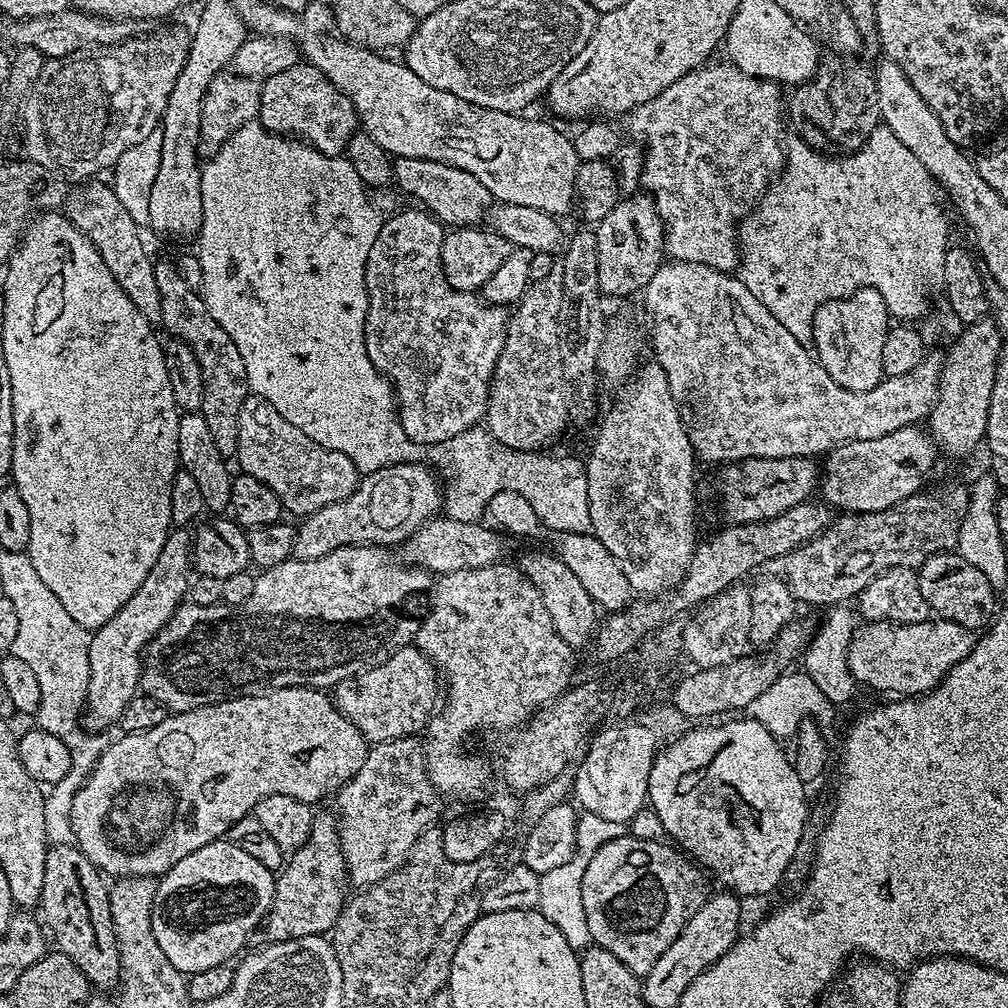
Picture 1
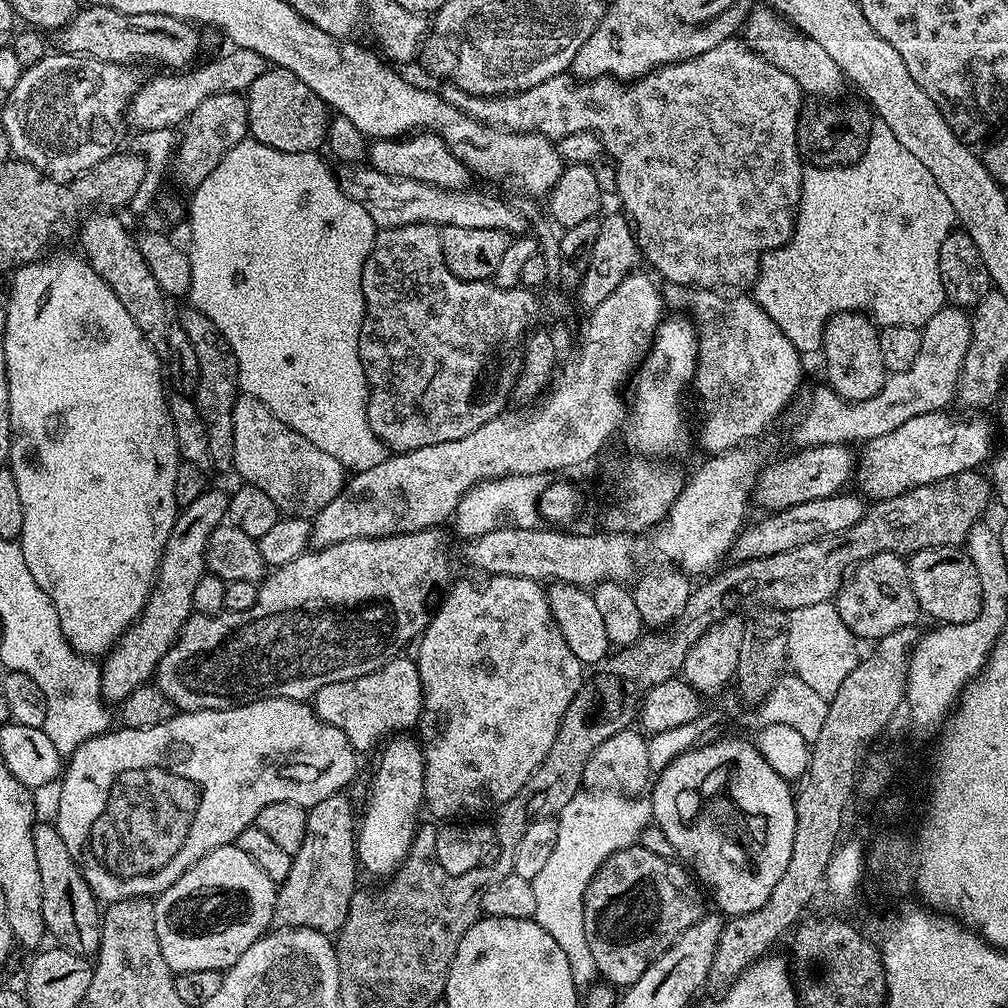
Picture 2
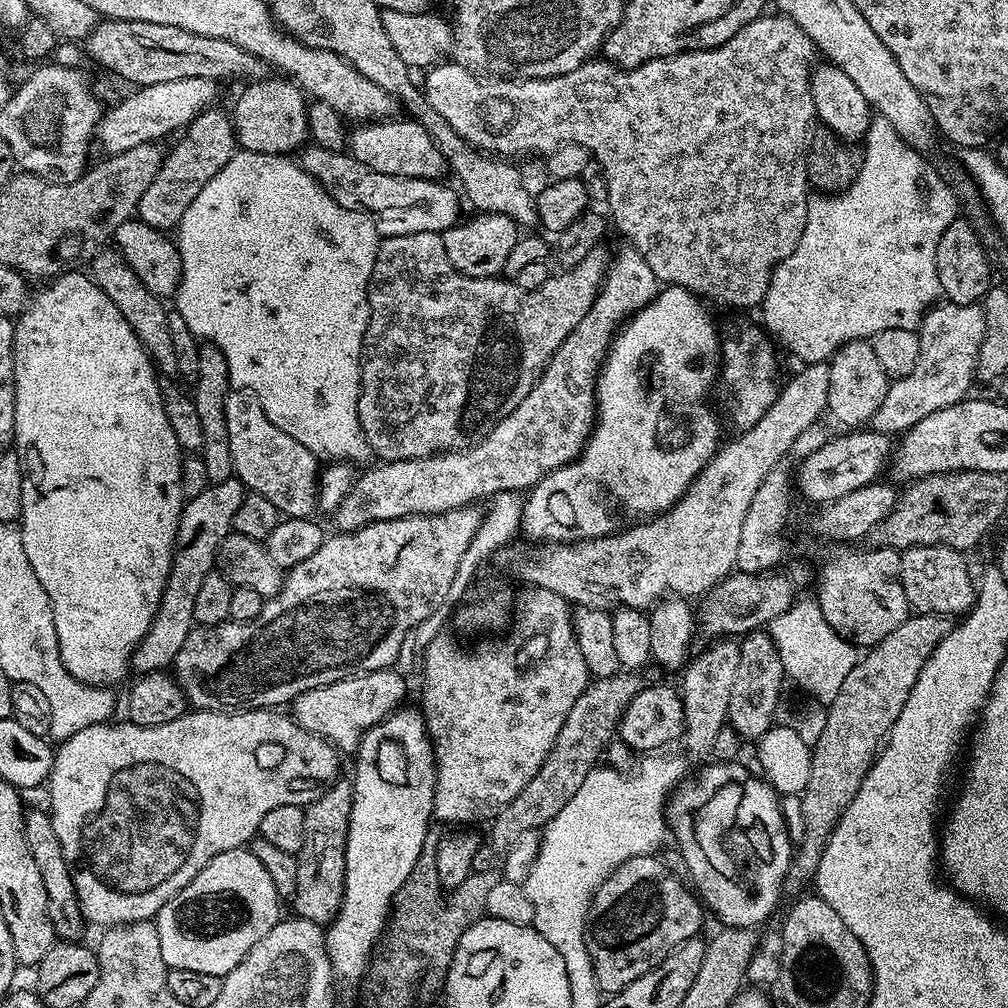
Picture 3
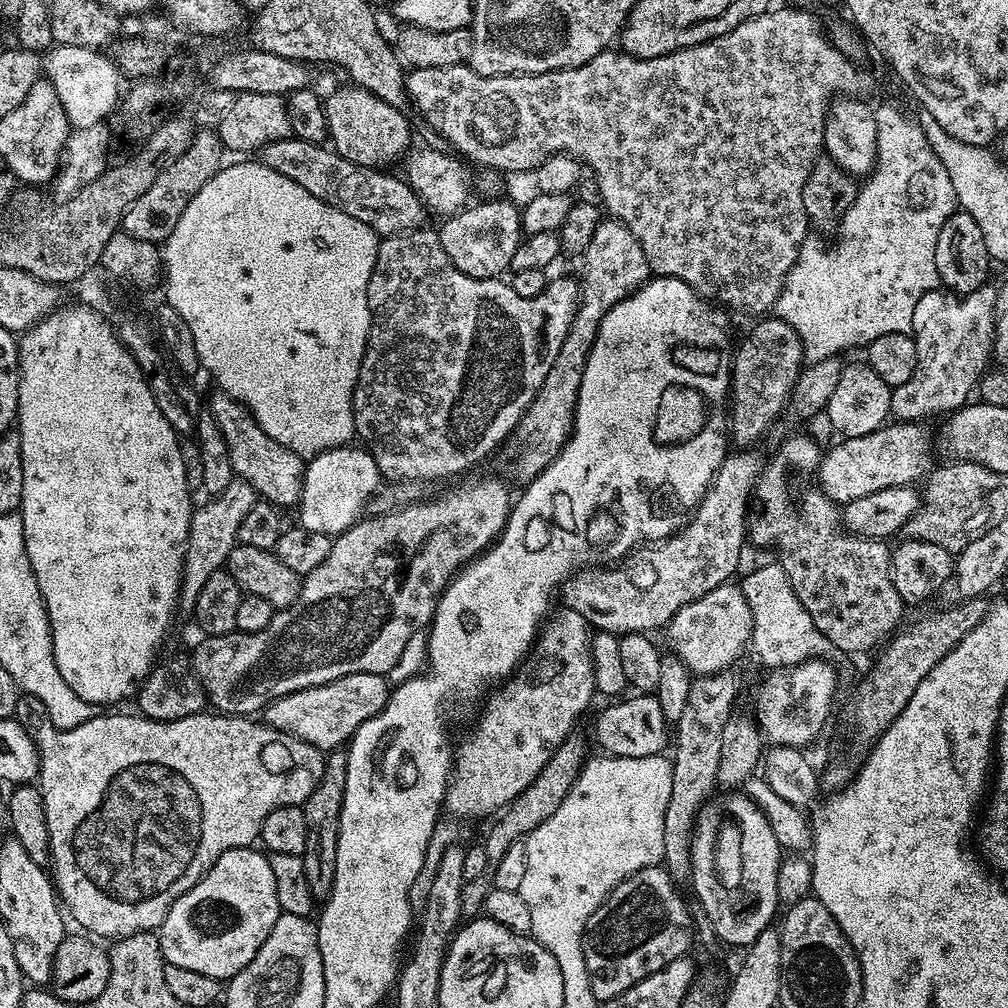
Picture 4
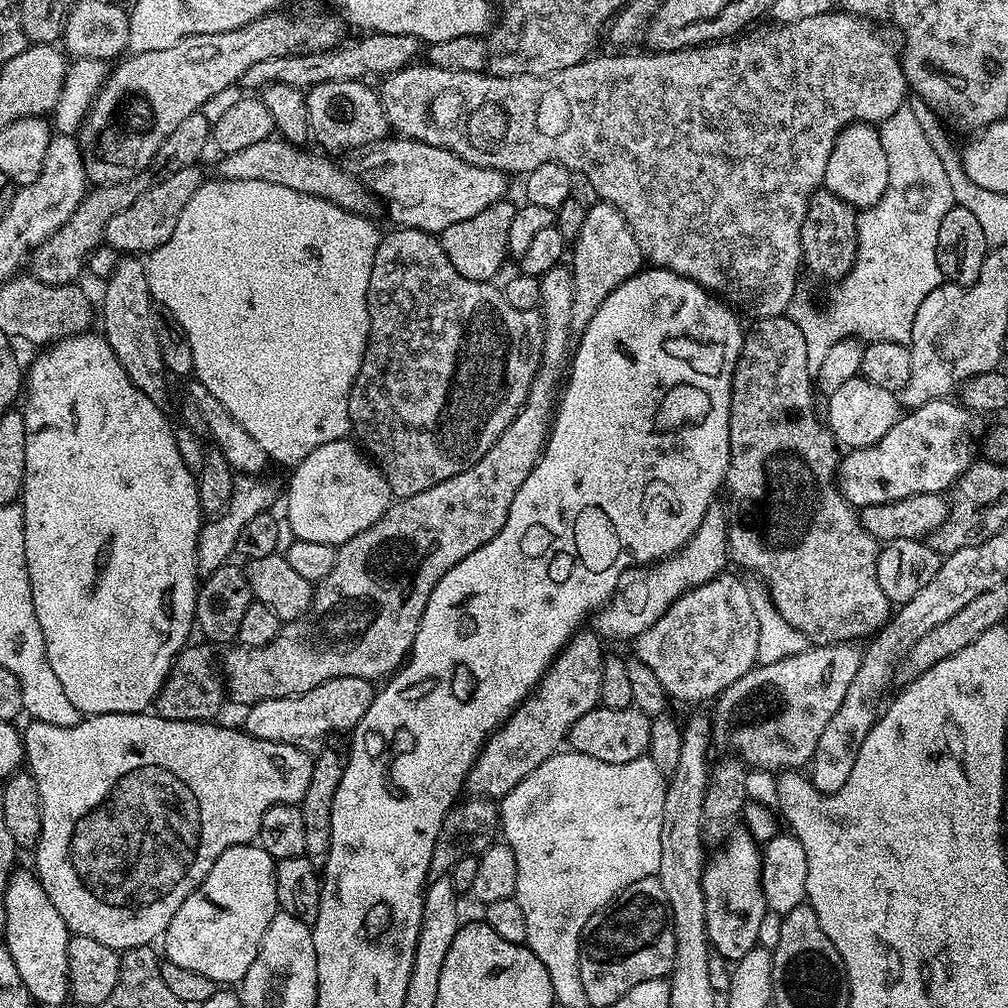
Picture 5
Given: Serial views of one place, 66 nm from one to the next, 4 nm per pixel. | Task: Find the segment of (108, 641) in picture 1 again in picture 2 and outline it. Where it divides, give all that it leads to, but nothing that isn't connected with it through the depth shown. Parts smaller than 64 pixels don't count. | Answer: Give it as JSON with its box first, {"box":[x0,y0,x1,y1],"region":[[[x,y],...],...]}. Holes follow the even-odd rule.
{"box":[100,488,228,705],"region":[[[208,488],[192,504],[179,509],[174,530],[170,530],[170,538],[166,538],[166,546],[162,550],[156,579],[152,581],[152,593],[140,611],[140,617],[120,635],[111,651],[103,657],[100,692],[109,705],[123,704],[125,698],[134,694],[134,690],[155,677],[158,662],[162,662],[166,650],[174,646],[182,626],[186,626],[193,616],[194,586],[198,586],[198,578],[206,574],[204,555],[210,534],[214,534],[219,524],[225,523],[228,498],[227,491]]]}

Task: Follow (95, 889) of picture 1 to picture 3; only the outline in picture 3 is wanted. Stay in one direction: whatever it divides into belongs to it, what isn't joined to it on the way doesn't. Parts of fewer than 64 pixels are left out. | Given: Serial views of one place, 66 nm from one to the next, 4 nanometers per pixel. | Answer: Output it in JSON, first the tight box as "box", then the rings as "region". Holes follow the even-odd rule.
{"box":[25,807,86,942],"region":[[[29,807],[25,811],[26,846],[30,846],[30,854],[34,854],[34,866],[38,866],[38,874],[42,874],[42,886],[46,886],[46,902],[53,933],[60,940],[76,942],[81,939],[80,931],[86,928],[86,921],[80,912],[78,894],[74,890],[72,875],[68,870],[66,858],[62,854],[62,844],[58,842],[58,834],[54,834],[54,822],[51,815],[43,807],[41,808]]]}

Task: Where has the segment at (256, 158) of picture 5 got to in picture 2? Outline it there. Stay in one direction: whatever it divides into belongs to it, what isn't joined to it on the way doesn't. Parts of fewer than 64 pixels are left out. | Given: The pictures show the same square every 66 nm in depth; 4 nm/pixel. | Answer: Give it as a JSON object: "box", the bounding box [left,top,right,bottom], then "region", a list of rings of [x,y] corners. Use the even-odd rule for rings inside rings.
{"box":[342,166,530,238],"region":[[[348,166],[342,172],[342,187],[354,202],[358,202],[370,214],[377,229],[397,228],[411,224],[433,226],[470,226],[474,230],[502,230],[515,238],[525,235],[530,220],[512,204],[506,204],[494,196],[483,196],[480,192],[465,190],[454,192],[432,187],[417,180],[402,180],[382,174],[371,166]]]}

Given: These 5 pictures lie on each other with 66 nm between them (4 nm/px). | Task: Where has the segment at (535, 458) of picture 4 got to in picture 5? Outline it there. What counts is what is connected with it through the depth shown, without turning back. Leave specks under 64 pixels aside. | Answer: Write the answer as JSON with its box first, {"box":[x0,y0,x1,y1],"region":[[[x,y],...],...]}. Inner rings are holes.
{"box":[570,202,646,333],"region":[[[596,202],[586,214],[586,222],[582,222],[582,230],[574,237],[574,247],[570,252],[570,271],[574,282],[574,306],[572,307],[572,331],[584,333],[590,318],[610,298],[610,294],[622,282],[629,280],[636,272],[645,267],[646,261],[638,246],[638,238],[634,238],[634,230],[626,222],[626,218],[614,205]]]}

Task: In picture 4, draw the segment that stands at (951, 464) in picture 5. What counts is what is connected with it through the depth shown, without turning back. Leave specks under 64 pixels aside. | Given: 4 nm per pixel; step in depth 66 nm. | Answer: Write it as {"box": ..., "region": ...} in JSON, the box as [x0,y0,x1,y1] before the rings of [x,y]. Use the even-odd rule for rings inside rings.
{"box":[818,422,934,506],"region":[[[888,422],[883,428],[870,434],[841,439],[832,449],[820,457],[818,483],[837,506],[854,502],[854,498],[866,498],[866,494],[878,494],[887,488],[906,488],[923,481],[933,471],[932,448],[934,436],[920,422]]]}

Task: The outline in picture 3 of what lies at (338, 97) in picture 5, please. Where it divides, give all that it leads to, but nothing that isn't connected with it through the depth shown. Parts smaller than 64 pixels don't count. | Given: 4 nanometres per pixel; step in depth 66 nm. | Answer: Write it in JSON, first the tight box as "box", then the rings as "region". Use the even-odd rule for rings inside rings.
{"box":[347,118,445,180],"region":[[[385,118],[371,122],[360,122],[351,129],[347,137],[347,151],[362,166],[370,166],[370,170],[378,170],[378,174],[391,176],[409,176],[419,180],[436,180],[436,172],[445,171],[445,160],[434,146],[432,136],[414,118]]]}

